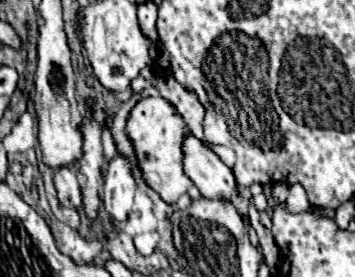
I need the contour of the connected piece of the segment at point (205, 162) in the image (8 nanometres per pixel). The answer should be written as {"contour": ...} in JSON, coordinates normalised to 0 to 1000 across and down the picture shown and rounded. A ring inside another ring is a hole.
{"contour":[[[549,491],[521,498],[521,628],[561,679],[572,715],[628,715],[651,729],[685,794],[701,780],[701,708],[679,700],[656,621]]]}

